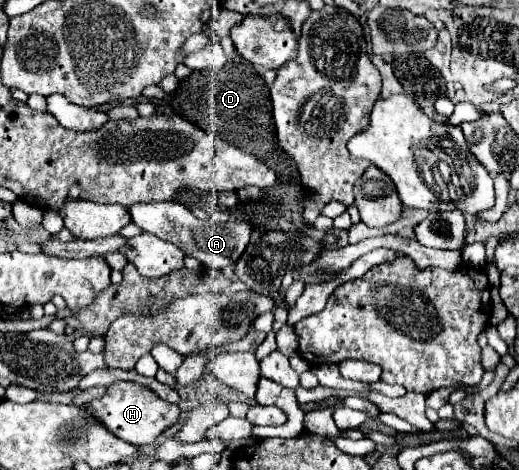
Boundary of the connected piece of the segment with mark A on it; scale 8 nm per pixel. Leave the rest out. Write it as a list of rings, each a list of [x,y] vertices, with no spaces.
[[[174,202],[134,204],[128,208],[128,212],[132,216],[132,222],[140,230],[156,234],[158,238],[176,244],[186,256],[194,256],[214,270],[230,268],[248,246],[248,240],[256,228],[254,224],[248,224],[248,220],[230,220],[226,224],[212,222],[212,220],[198,220],[186,206],[174,204]]]

